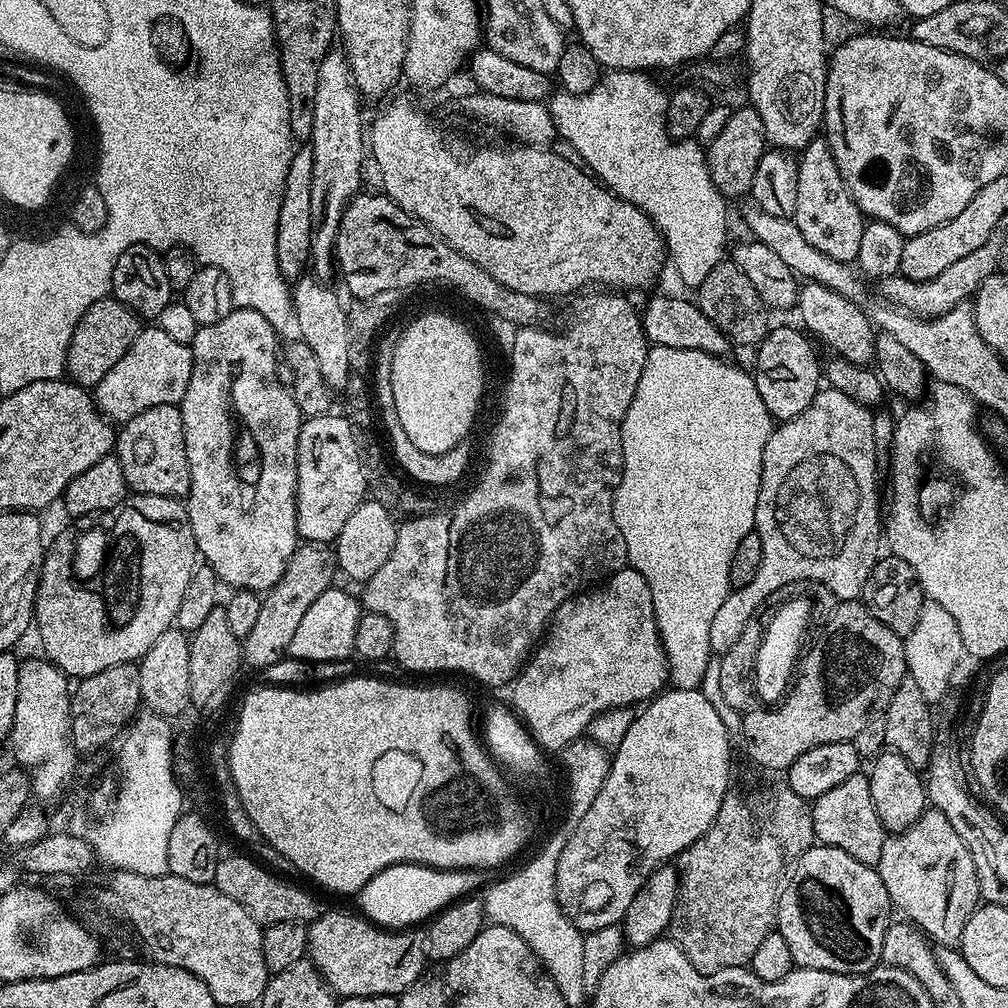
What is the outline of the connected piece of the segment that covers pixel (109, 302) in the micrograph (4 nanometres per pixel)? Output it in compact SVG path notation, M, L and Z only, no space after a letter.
M115 298L94 302L94 306L82 314L74 330L74 338L70 338L66 372L72 383L89 390L95 389L96 384L102 382L102 378L106 378L106 374L117 365L122 354L134 346L134 338L138 338L141 327L141 317Z

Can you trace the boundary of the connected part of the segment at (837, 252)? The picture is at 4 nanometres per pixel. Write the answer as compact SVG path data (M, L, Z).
M827 139L811 140L799 153L796 165L798 206L792 219L796 221L798 230L802 230L802 238L806 238L806 242L810 242L814 250L822 250L826 258L834 258L843 264L852 264L858 258L866 217L846 186L838 170L838 162L834 162L834 154Z

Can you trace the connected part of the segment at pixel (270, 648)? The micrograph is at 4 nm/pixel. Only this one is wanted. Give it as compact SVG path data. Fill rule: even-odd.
M304 542L296 547L282 578L278 578L269 592L263 593L256 624L242 641L243 663L252 668L272 668L280 659L285 659L306 610L310 610L318 594L333 587L337 576L336 553L329 545Z

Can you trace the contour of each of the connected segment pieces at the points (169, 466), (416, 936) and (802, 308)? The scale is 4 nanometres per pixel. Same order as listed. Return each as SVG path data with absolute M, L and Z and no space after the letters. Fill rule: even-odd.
M177 405L154 406L134 418L130 418L119 429L114 455L120 461L122 474L126 474L126 482L133 493L145 496L187 497L190 490L190 466L186 462L184 423Z
M321 911L307 925L307 955L337 997L399 997L415 980L425 975L423 935L416 930L385 930L353 912Z
M808 282L801 287L794 312L800 315L803 331L817 341L820 339L829 348L829 353L842 356L854 364L867 365L873 359L877 335L874 325L868 319L867 311L861 305L850 302L850 298L842 298L842 294L826 286Z

